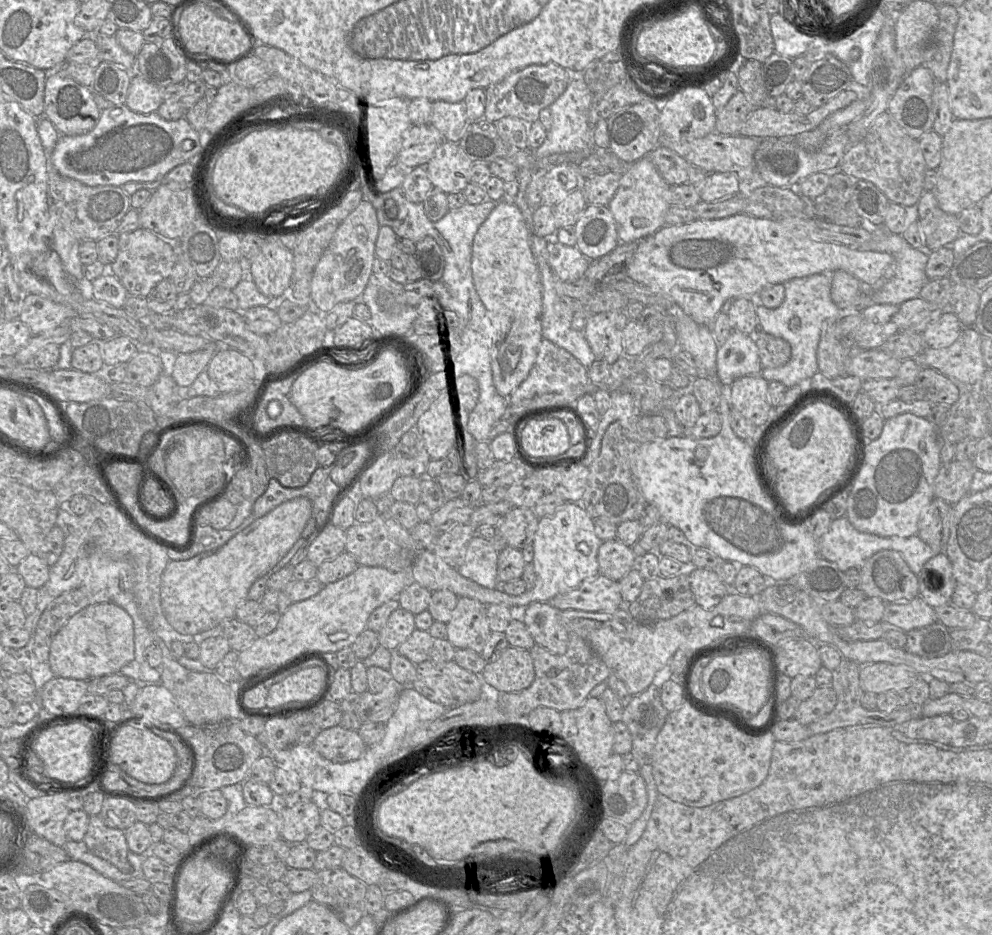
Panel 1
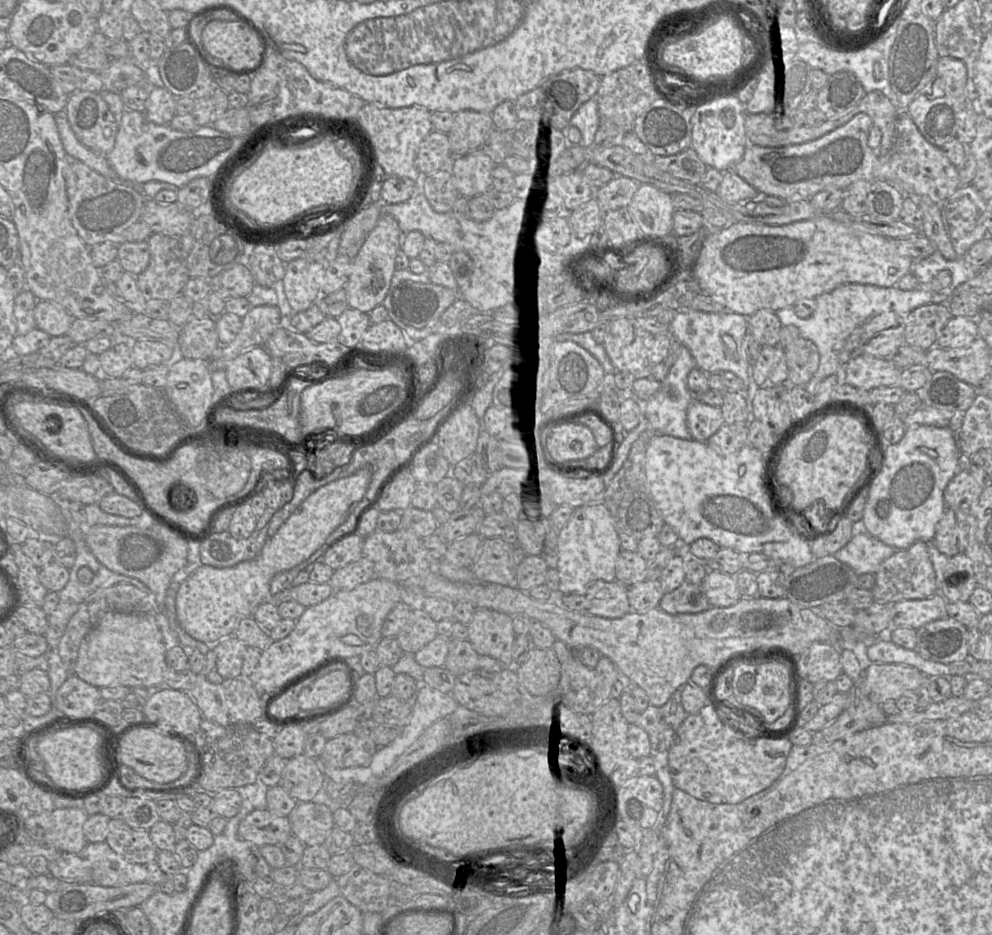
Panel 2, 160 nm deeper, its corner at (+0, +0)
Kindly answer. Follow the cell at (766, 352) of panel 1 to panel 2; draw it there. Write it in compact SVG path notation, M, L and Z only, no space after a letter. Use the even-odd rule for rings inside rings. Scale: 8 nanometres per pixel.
M793 325L783 326L779 344L785 354L790 385L806 385L819 367L819 351L810 340L805 339Z

